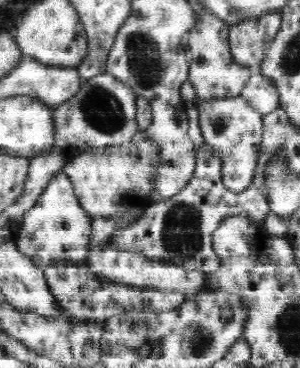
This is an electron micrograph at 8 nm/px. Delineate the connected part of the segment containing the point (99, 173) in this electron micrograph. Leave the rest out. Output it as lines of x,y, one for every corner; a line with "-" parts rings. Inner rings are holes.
138,131
130,143
89,149
74,155
63,166
73,184
81,207
93,218
118,218
128,210
141,210
149,204
152,176
158,165
158,146

